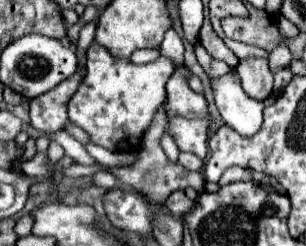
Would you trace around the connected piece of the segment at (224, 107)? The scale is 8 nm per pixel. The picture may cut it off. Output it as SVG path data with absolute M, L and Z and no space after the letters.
M224 74L212 82L214 100L224 124L236 130L242 138L252 138L262 126L264 102L252 100L240 86L236 74Z

